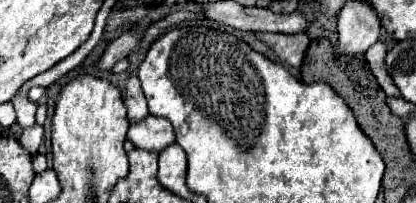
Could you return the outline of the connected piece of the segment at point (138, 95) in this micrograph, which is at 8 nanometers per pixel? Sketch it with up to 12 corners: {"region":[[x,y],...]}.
{"region":[[128,78],[124,104],[128,120],[146,118],[148,106],[140,80]]}

